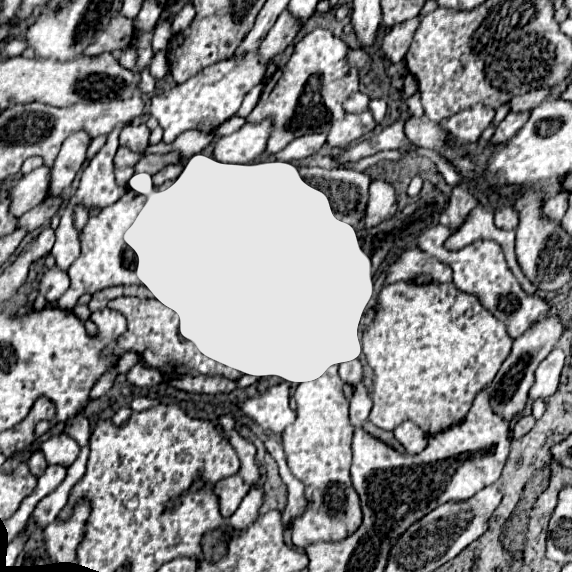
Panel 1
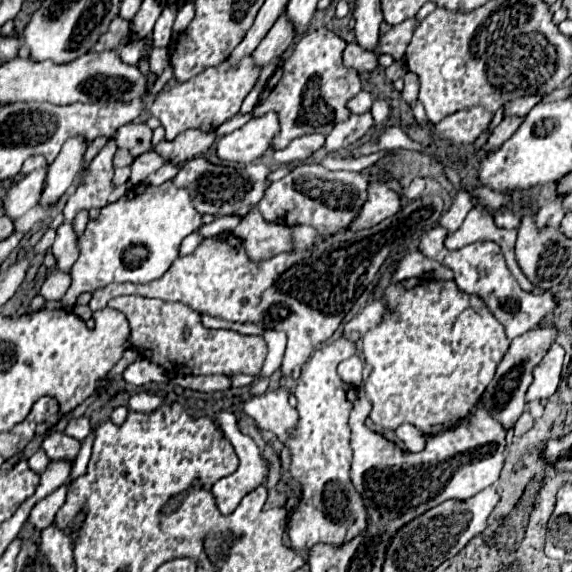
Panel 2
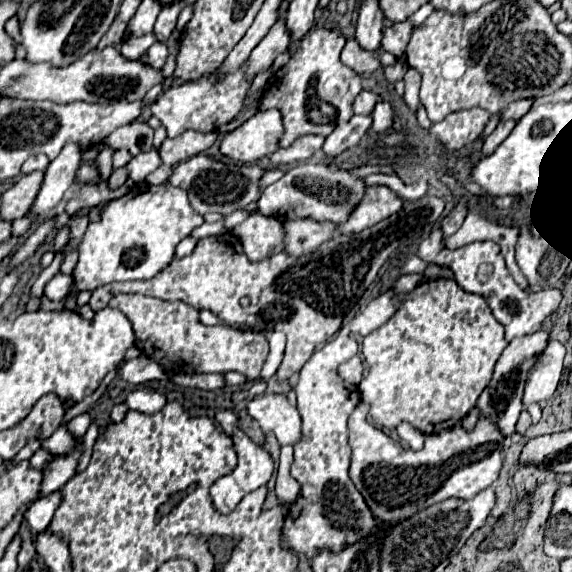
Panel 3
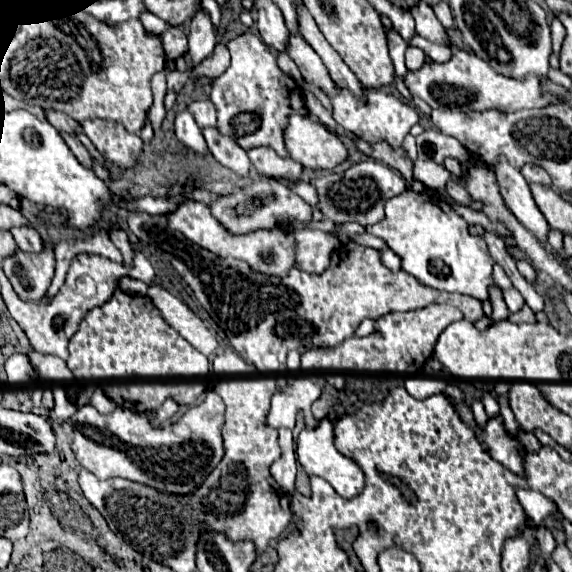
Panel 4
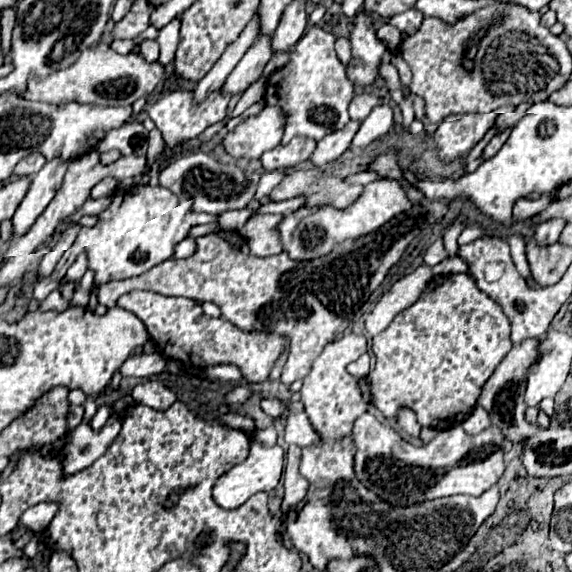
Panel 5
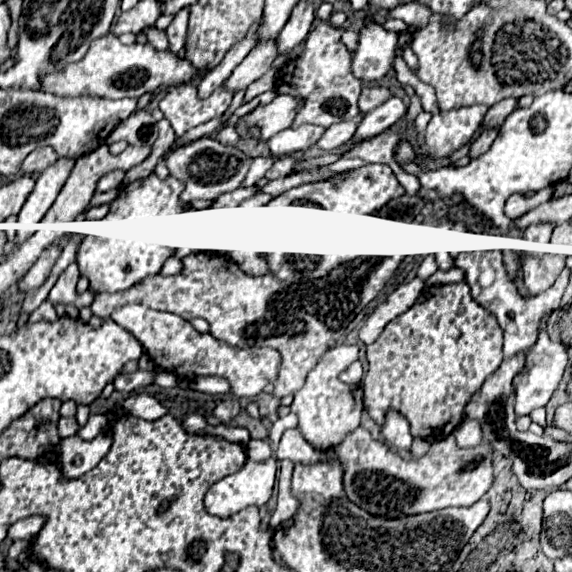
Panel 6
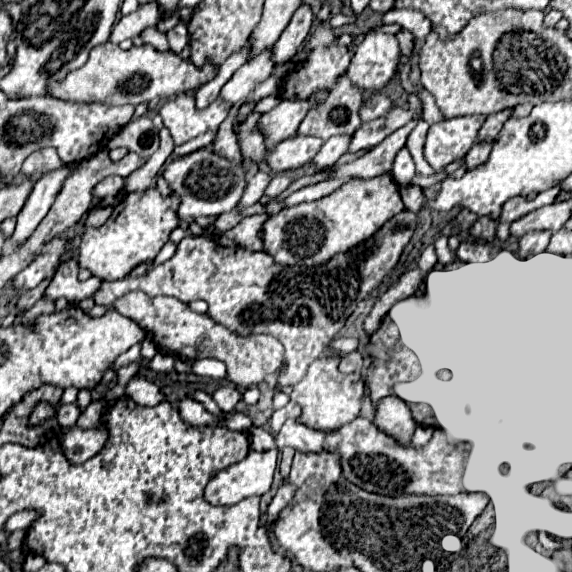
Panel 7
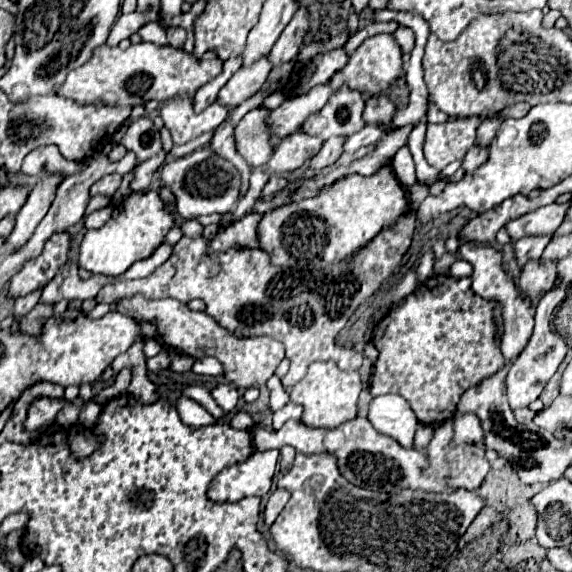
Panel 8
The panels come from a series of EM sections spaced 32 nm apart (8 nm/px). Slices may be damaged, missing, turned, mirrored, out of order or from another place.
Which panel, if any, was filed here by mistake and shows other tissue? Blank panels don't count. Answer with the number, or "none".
none

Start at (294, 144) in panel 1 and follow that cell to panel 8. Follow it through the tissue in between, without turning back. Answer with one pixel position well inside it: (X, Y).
(295, 151)

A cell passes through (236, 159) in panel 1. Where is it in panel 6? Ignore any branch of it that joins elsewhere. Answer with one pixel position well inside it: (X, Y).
(276, 117)

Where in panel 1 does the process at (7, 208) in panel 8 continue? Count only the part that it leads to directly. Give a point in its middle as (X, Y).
(31, 190)

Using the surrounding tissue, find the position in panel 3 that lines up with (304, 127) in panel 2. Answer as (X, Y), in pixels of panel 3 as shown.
(304, 127)

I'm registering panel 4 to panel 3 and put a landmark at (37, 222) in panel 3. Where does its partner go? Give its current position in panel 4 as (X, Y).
(534, 233)

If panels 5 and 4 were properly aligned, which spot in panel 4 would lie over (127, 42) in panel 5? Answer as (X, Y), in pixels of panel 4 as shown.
(436, 47)

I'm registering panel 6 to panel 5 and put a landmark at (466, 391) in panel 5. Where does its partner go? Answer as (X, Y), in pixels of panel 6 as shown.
(458, 401)

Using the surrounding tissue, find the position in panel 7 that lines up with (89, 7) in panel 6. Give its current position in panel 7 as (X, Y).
(89, 13)

